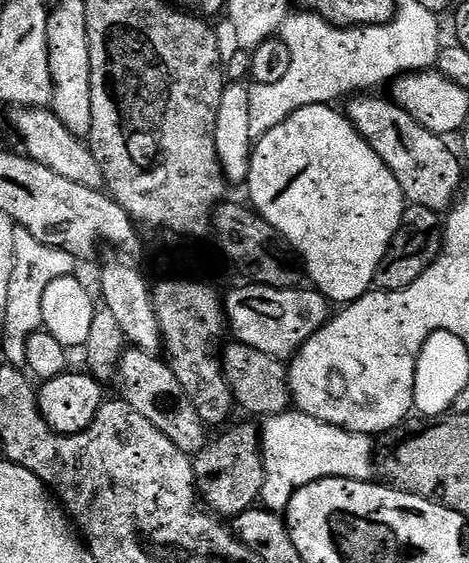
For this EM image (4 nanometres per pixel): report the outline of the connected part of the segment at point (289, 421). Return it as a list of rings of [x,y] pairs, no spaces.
[[[287,410],[279,416],[269,417],[261,425],[260,438],[266,462],[266,481],[260,500],[272,512],[285,513],[294,492],[317,480],[333,476],[345,480],[373,477],[375,441],[371,437],[345,432],[335,424],[325,424],[303,412]]]

